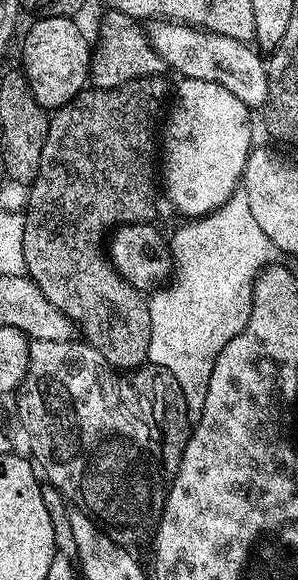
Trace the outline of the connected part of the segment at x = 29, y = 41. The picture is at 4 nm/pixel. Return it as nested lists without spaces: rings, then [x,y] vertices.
[[[42,16],[34,19],[35,23],[27,30],[27,35],[23,38],[23,63],[21,69],[37,104],[41,104],[44,110],[54,112],[59,107],[69,104],[88,85],[91,73],[91,51],[92,43],[87,42],[81,27],[75,23],[74,17],[69,18],[45,18]]]

